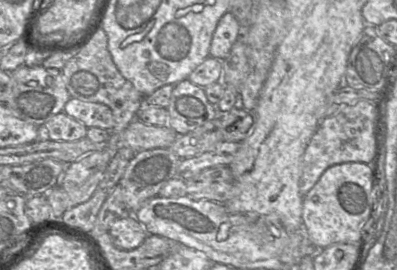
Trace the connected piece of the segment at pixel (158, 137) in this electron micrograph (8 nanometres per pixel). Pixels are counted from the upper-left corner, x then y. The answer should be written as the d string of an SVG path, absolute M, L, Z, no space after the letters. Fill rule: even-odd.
M134 119L120 134L120 146L128 147L135 153L156 148L169 148L176 140L178 134L170 126L148 125Z

